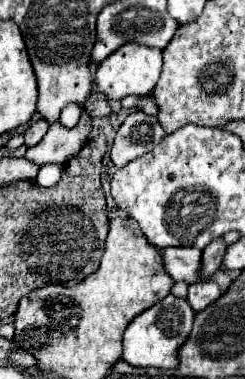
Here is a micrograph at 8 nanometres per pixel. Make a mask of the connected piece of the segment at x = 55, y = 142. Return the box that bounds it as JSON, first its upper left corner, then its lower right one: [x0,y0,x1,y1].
[26,110,92,164]

